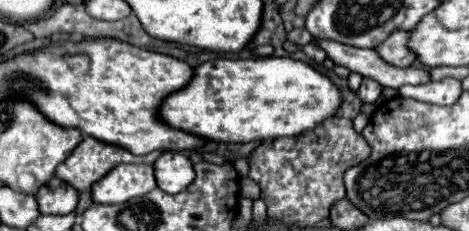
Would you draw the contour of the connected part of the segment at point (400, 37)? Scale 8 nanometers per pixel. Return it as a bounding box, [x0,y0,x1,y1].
[374,31,416,67]

